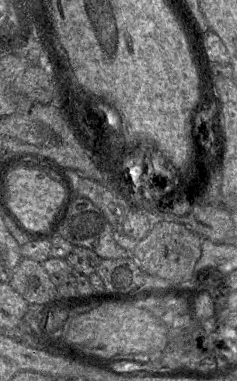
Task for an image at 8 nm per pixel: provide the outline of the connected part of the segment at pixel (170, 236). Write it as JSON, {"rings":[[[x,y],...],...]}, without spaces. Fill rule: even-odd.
{"rings":[[[155,220],[149,233],[137,241],[130,253],[146,273],[168,279],[174,283],[189,282],[194,279],[194,266],[201,256],[202,237],[186,225]]]}

